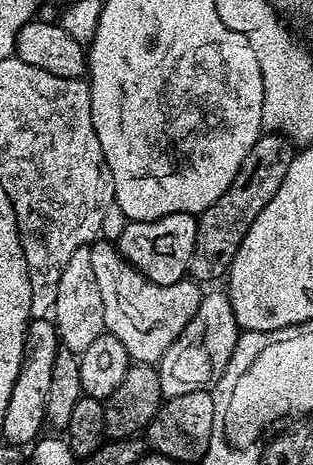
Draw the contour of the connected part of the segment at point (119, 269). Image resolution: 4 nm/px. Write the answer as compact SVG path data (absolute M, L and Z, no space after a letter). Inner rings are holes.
M104 238L90 245L93 258L93 275L97 277L97 287L101 290L101 303L105 306L105 329L125 346L132 361L154 365L169 350L176 338L189 326L193 314L197 314L199 303L203 301L204 289L194 279L178 280L173 286L161 286L128 262L119 253L118 247Z

